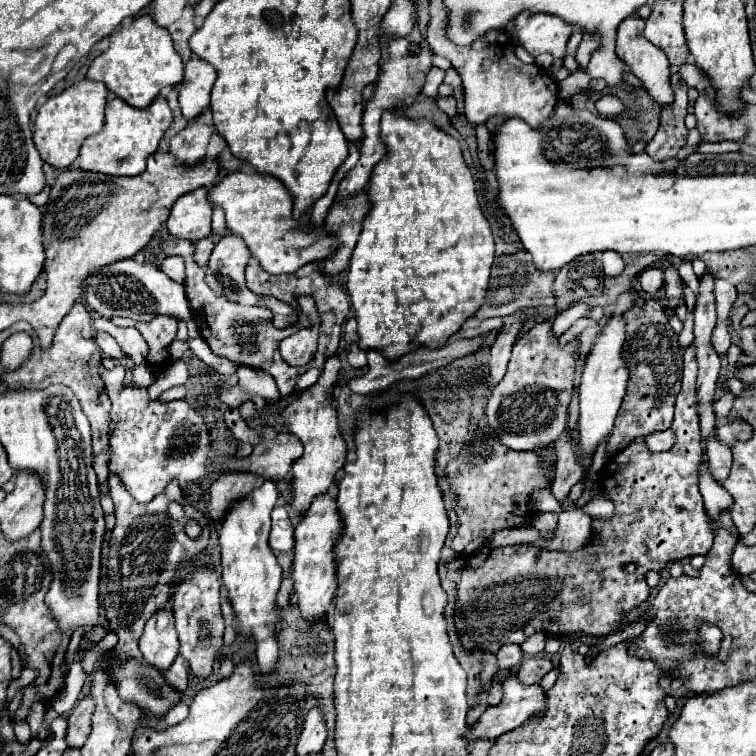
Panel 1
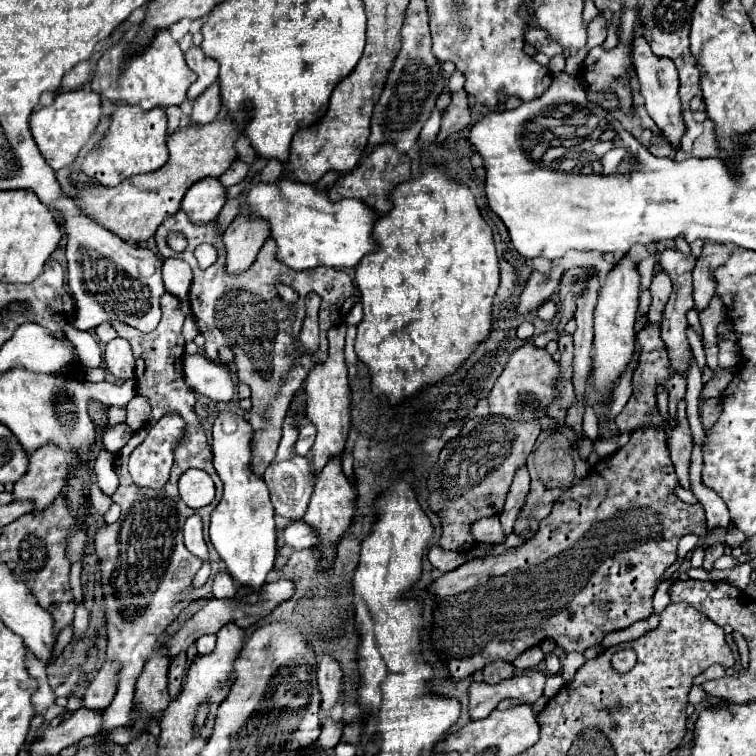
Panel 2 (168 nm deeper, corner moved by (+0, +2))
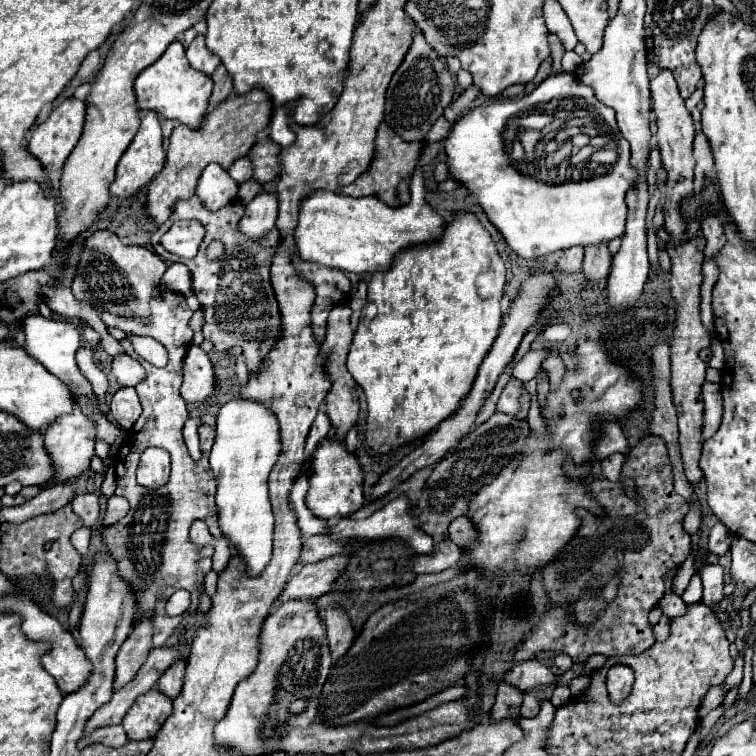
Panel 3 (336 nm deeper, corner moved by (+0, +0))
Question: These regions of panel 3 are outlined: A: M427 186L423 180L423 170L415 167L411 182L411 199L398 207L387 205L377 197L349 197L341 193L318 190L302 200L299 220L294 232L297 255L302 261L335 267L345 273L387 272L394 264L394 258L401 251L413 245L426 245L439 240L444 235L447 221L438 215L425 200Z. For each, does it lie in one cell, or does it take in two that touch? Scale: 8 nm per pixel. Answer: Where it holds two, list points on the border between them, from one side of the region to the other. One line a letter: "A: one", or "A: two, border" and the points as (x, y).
A: one

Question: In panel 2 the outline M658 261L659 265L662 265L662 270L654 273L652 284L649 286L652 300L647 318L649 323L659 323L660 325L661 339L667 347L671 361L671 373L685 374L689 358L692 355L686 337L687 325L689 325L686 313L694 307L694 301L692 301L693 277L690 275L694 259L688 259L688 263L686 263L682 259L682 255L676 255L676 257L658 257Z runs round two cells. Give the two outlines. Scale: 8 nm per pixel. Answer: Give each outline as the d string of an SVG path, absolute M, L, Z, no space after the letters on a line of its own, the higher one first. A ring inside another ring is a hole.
M676 255L676 257L658 257L659 265L669 275L672 282L672 290L670 292L668 301L662 312L661 322L659 323L661 328L661 339L667 347L669 359L671 361L671 373L679 372L685 374L688 368L689 358L691 357L690 344L686 337L687 330L687 312L694 307L694 301L692 301L692 284L693 277L690 275L692 271L692 261L694 259L688 259L688 263L682 259L682 255Z
M661 270L654 273L651 283L649 291L650 295L652 295L652 300L650 301L647 318L649 323L660 323L662 312L672 290L672 282L669 275L664 270Z

